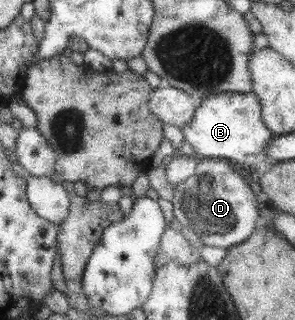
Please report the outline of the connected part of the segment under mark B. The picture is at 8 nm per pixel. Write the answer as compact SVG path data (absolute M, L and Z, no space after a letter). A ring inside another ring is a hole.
M253 92L247 93L209 93L205 95L203 99L197 101L195 111L193 111L193 117L189 123L185 123L181 127L183 132L183 139L193 147L194 156L197 158L216 158L219 160L225 160L233 162L245 167L245 169L257 169L257 173L262 169L265 169L269 164L267 163L266 153L264 153L264 147L267 145L267 141L271 139L273 135L263 124L261 120L261 104L255 97Z

